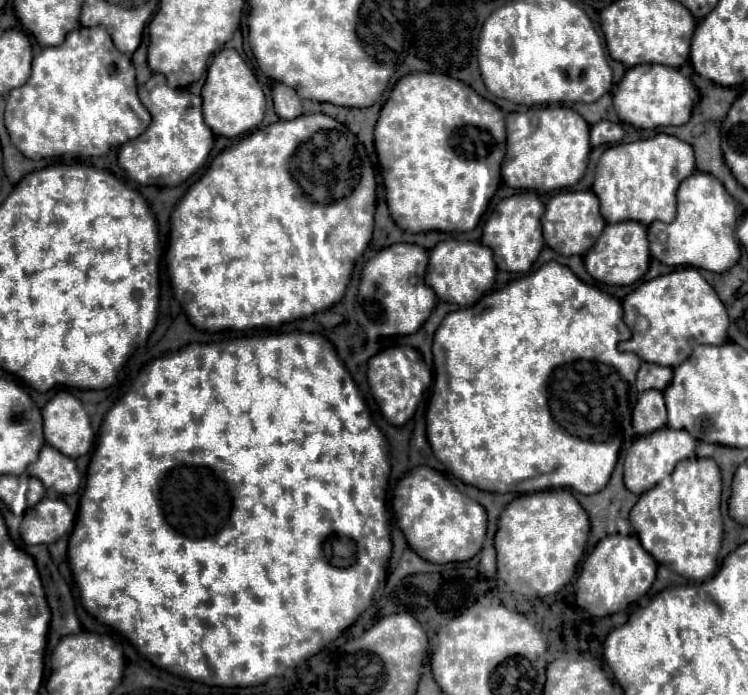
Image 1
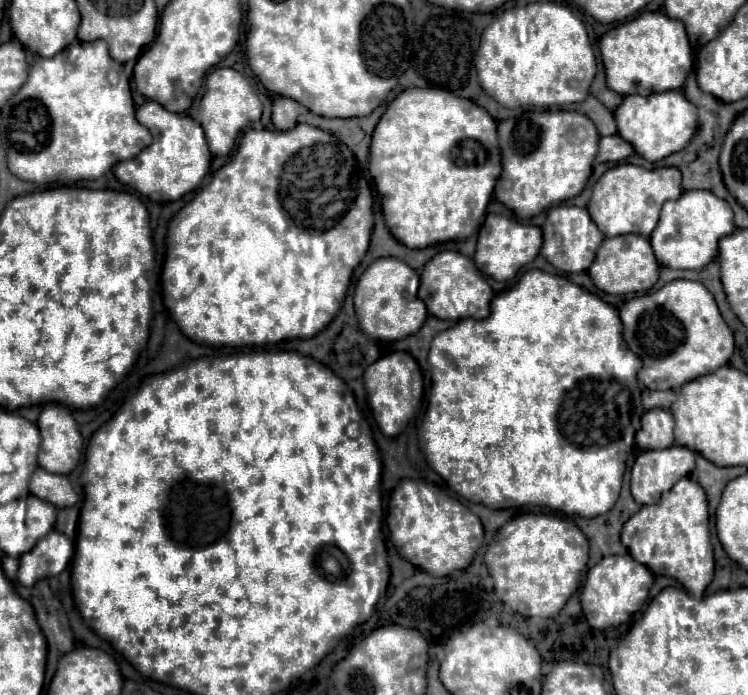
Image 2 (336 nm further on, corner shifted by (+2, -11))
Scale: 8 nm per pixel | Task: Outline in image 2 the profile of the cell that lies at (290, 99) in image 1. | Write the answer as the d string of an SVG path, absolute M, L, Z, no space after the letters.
M276 98L272 104L272 124L276 130L290 130L298 124L302 106L292 98Z

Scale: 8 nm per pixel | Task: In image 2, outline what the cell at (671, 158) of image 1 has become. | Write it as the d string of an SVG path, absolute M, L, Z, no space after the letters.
M618 164L606 170L594 184L592 198L586 208L604 236L640 234L648 238L658 222L662 204L666 200L680 198L680 194L682 194L682 176L678 168L646 170L634 164Z

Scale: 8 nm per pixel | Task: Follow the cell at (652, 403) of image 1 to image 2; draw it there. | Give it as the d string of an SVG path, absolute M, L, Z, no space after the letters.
M664 408L648 410L642 416L642 426L636 432L635 443L642 450L670 448L674 444L674 418Z

